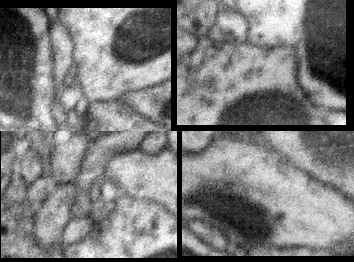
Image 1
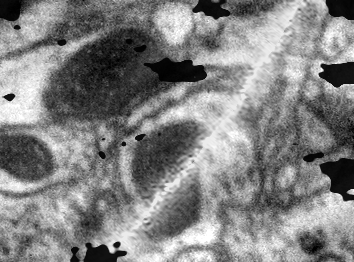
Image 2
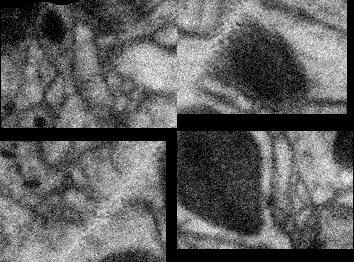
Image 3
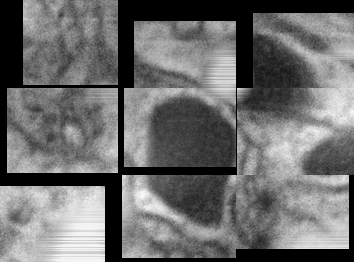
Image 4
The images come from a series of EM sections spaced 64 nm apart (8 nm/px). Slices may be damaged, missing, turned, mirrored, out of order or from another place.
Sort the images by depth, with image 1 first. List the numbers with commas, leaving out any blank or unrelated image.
1, 3, 4, 2

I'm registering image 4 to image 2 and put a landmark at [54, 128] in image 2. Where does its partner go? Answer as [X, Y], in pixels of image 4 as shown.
[311, 130]

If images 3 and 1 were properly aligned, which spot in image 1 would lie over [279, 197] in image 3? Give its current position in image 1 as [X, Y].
[56, 88]

